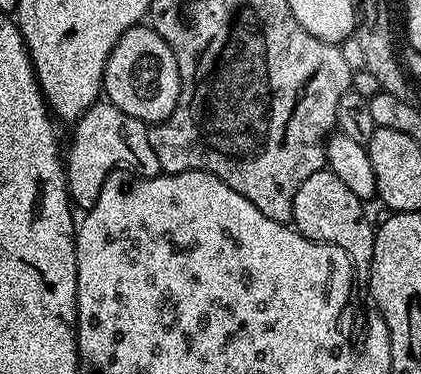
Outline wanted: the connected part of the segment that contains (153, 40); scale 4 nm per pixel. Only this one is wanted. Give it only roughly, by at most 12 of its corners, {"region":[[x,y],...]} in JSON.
{"region":[[126,29],[106,61],[107,102],[146,124],[180,96],[170,45]]}

